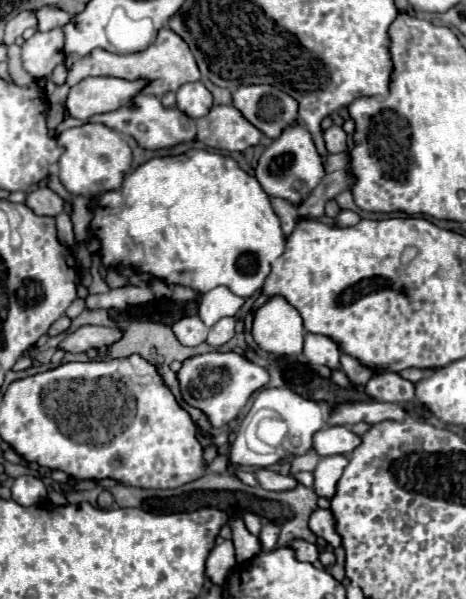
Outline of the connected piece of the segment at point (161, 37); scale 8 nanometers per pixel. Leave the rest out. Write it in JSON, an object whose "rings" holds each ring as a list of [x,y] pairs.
{"rings":[[[164,26],[158,32],[158,38],[152,46],[148,46],[144,52],[138,54],[112,54],[100,48],[94,48],[90,54],[80,56],[72,62],[70,70],[68,70],[68,80],[64,86],[58,86],[48,100],[54,104],[64,104],[68,90],[78,84],[82,78],[88,76],[114,76],[114,78],[124,78],[124,80],[138,80],[138,78],[148,78],[150,86],[146,88],[146,94],[154,94],[154,96],[162,96],[164,92],[176,92],[182,84],[188,82],[196,82],[200,80],[200,70],[196,66],[194,56],[190,54],[190,48],[186,46],[186,42],[174,34],[168,26]]]}

